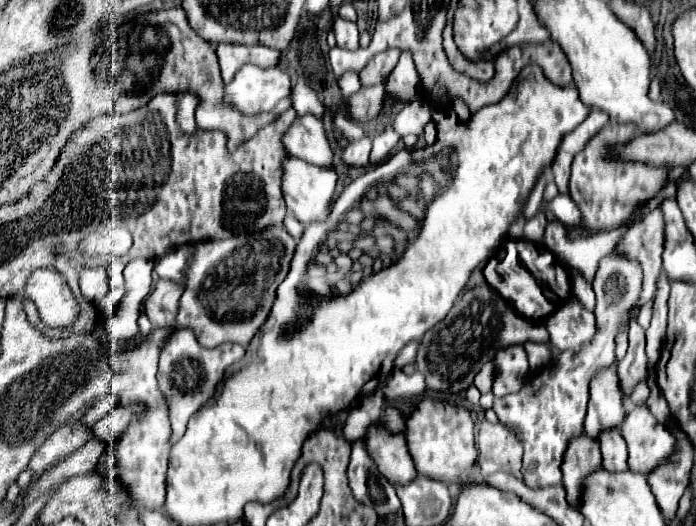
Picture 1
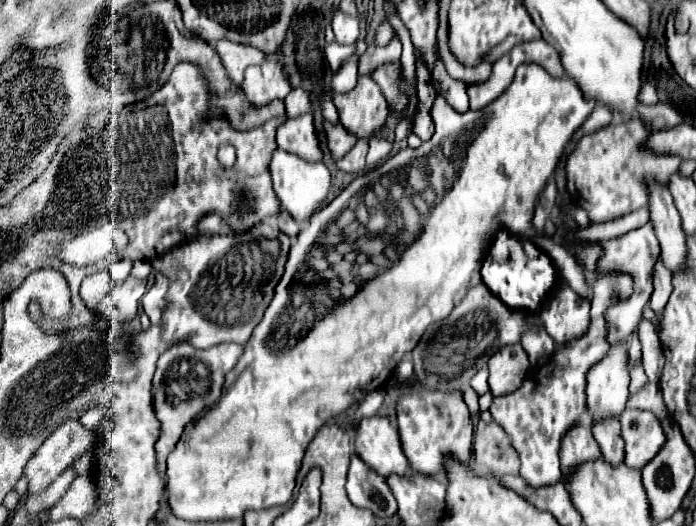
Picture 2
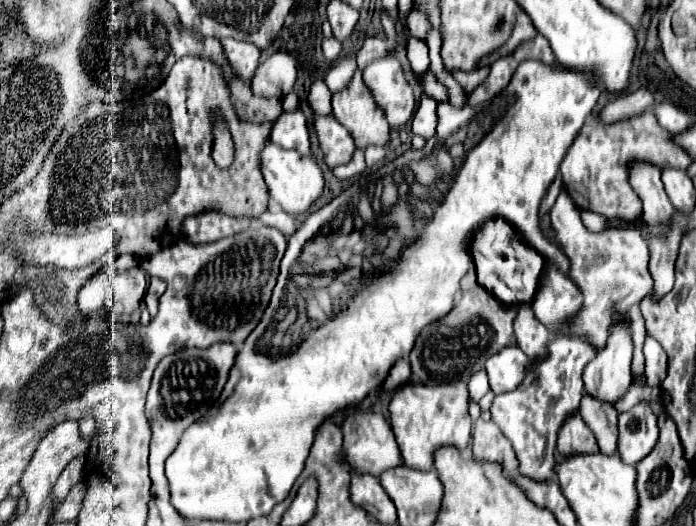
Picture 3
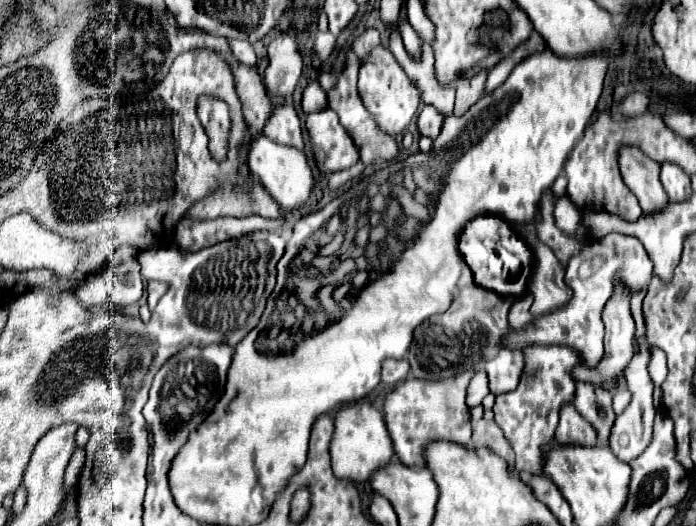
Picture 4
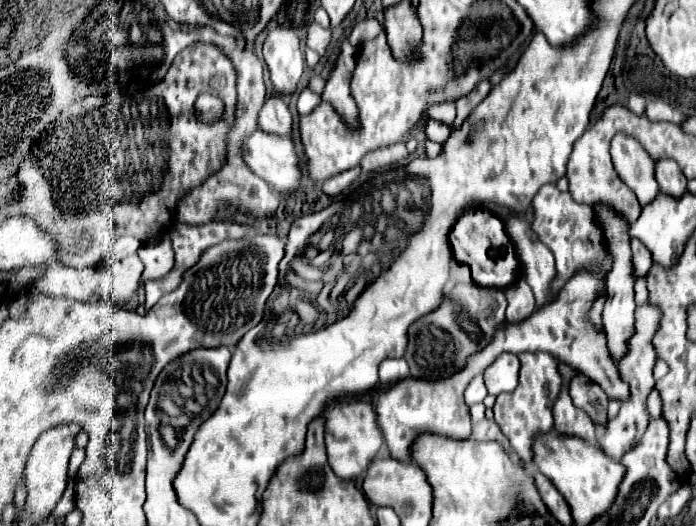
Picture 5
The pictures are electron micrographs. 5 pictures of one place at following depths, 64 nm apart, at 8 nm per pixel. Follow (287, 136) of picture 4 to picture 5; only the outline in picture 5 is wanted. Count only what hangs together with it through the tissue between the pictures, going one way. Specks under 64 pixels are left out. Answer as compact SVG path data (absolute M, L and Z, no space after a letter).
M268 98L260 110L260 130L268 134L288 136L292 134L292 114L282 98Z

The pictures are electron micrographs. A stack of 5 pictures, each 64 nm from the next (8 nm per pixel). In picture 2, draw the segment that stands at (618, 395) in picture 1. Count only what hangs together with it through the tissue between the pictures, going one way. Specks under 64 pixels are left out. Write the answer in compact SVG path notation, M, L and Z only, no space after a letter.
M618 344L610 348L606 358L602 358L598 364L590 368L586 394L588 394L588 416L592 422L600 422L606 418L618 418L624 412L626 400L630 396L628 394L630 374L626 372L626 364L628 364L628 344Z

